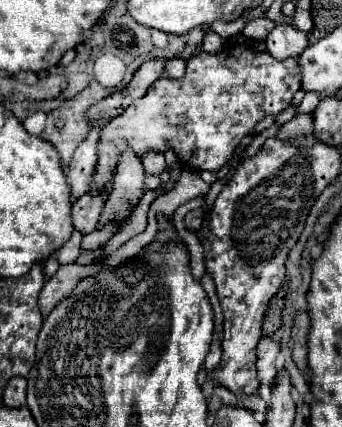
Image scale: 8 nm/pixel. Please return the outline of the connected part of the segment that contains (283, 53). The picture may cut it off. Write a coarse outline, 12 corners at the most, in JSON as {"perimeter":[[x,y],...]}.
{"perimeter":[[276,25],[266,39],[268,53],[280,61],[298,57],[308,35]]}

